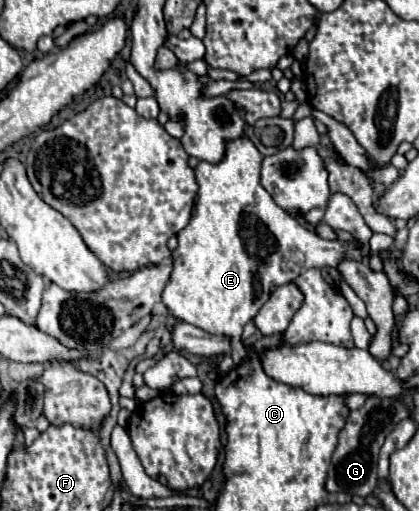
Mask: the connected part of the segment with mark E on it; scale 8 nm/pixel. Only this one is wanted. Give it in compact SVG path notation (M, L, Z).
M246 137L228 145L224 161L214 165L208 161L198 163L196 181L200 189L196 205L190 223L178 233L178 249L172 253L174 271L170 283L162 293L162 303L176 319L196 325L208 333L228 335L234 343L232 357L236 361L244 357L244 351L240 347L244 325L252 321L254 315L258 315L266 299L270 299L274 287L290 283L302 271L308 271L312 267L336 267L342 257L360 259L360 249L354 247L354 243L324 241L316 233L304 229L290 213L280 209L270 197L270 193L260 185L260 163L260 151Z

